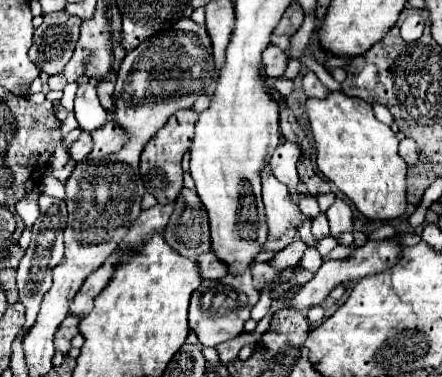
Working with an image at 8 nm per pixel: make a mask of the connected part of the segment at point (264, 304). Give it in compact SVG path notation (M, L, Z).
M264 290L262 294L260 294L260 300L258 300L258 304L256 304L256 308L252 310L252 320L256 320L256 322L260 322L266 314L268 314L268 310L270 310L270 304L272 304L272 298L270 298L270 292L268 290Z

